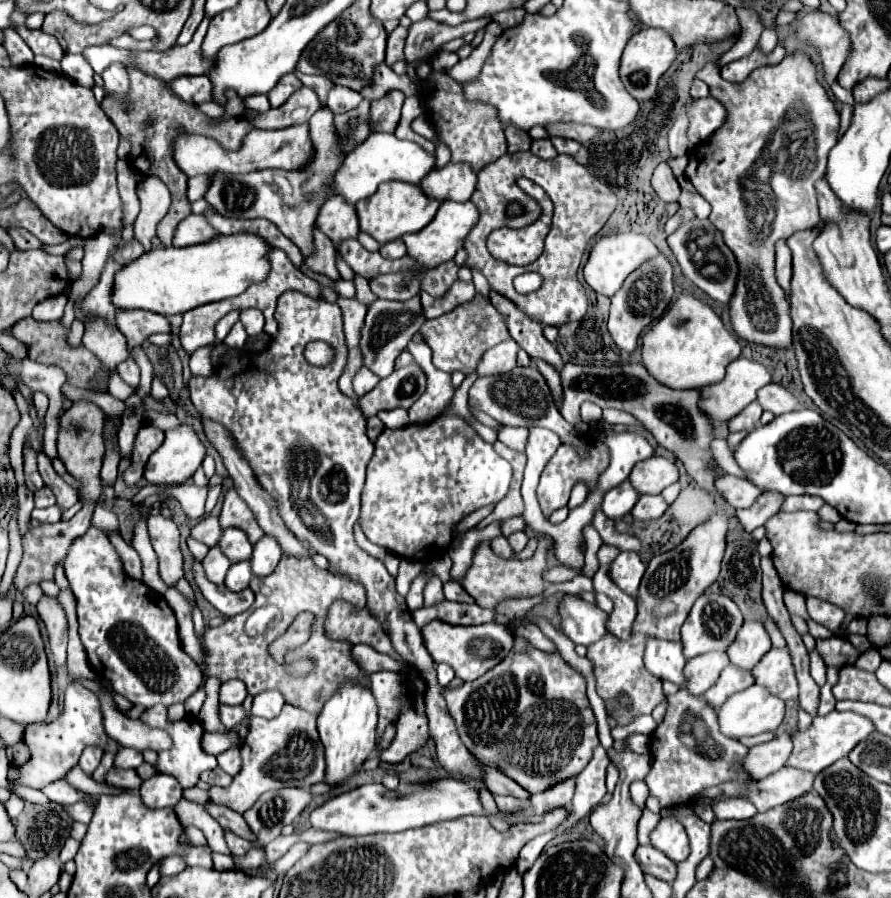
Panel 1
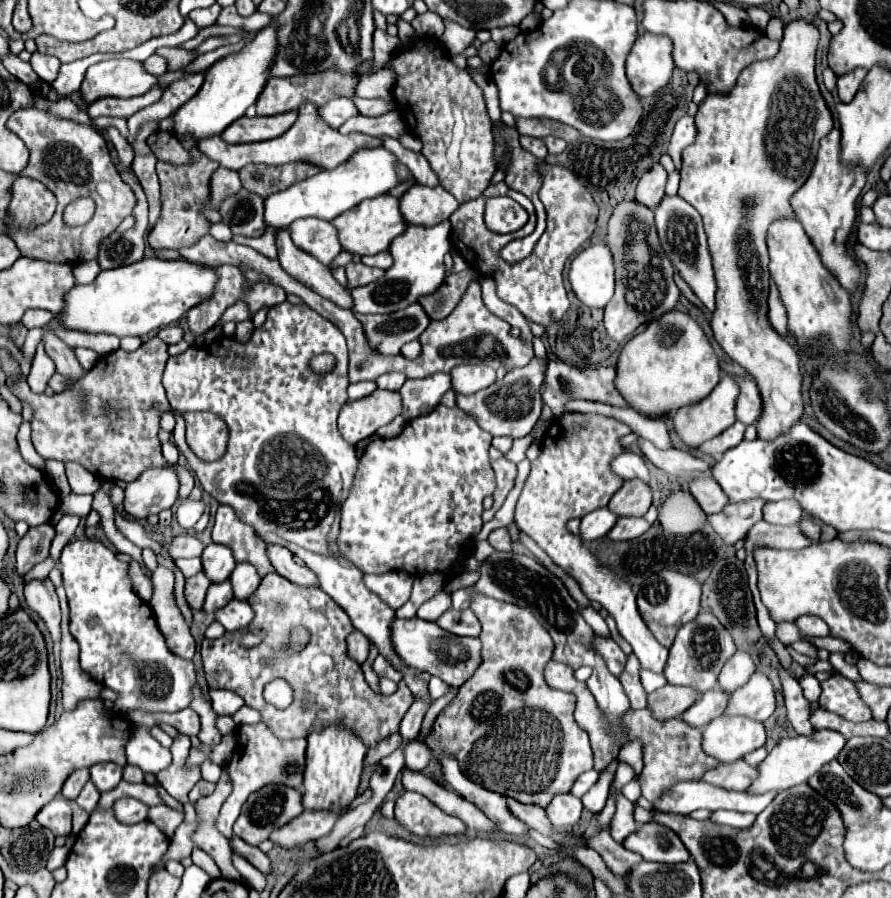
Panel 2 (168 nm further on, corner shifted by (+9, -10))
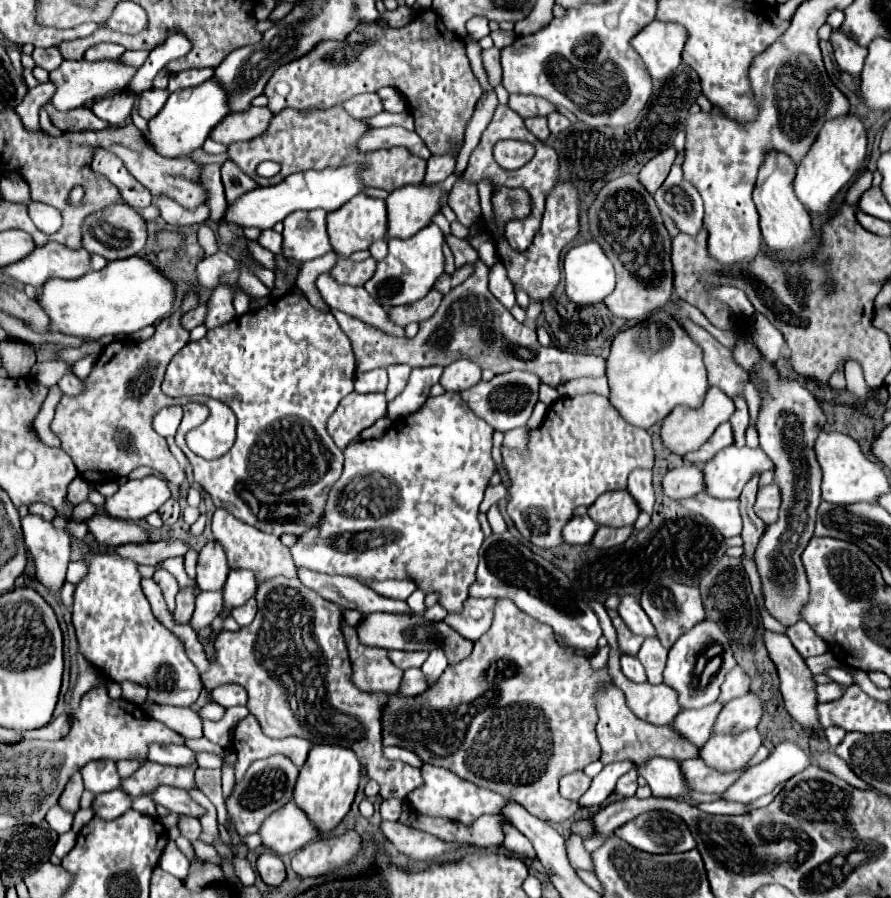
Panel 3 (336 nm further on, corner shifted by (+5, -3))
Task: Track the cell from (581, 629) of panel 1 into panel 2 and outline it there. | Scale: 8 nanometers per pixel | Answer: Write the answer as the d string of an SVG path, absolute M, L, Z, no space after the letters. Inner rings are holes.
M596 636L594 648L596 648L596 652L600 652L602 658L606 660L608 670L610 670L614 676L620 676L622 670L624 670L626 658L628 658L628 656L620 650L620 646L618 646L612 638L600 638L600 636Z

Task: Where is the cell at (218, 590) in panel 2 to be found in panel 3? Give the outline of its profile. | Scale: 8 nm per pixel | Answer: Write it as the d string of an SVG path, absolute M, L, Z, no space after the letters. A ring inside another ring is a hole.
M222 589L218 591L202 591L196 597L196 611L190 619L190 625L194 629L200 627L208 627L224 609L224 597L222 597Z

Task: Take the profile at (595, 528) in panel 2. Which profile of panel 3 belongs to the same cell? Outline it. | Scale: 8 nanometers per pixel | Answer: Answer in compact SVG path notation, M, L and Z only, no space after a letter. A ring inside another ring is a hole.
M584 515L584 517L572 517L562 533L568 545L586 545L592 541L596 529L598 523L594 523L588 515Z

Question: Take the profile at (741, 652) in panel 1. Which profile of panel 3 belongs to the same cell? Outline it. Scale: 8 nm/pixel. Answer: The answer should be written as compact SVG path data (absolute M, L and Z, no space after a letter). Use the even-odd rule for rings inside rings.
M736 665L736 667L728 673L728 677L726 677L724 685L722 685L722 693L720 693L718 699L720 699L722 703L728 703L730 699L748 693L748 689L750 689L750 677L748 677L748 673L746 673L740 665Z

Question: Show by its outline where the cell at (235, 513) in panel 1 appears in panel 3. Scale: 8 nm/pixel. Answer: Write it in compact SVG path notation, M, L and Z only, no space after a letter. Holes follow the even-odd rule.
M218 507L212 517L212 533L214 533L214 539L224 547L230 567L232 569L252 569L256 573L258 583L272 579L276 575L296 577L296 565L292 561L290 549L282 545L282 541L276 535L268 535L268 533L258 531L256 527L244 525L240 519L232 517L232 513L228 513L224 507Z

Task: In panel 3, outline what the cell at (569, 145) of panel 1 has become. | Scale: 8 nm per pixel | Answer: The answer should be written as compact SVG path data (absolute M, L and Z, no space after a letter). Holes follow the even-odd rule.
M560 113L548 115L548 127L550 127L550 133L552 135L564 133L564 129L568 129L568 125L570 125L570 121L564 115L560 115Z

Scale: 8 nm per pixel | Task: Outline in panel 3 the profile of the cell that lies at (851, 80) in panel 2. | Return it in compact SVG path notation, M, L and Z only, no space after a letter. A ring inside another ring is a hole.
M834 29L830 41L834 45L834 57L836 57L836 63L840 65L840 69L844 73L852 75L854 79L858 79L860 73L862 73L868 49L856 45L856 41L852 41L850 37L842 35L840 29Z

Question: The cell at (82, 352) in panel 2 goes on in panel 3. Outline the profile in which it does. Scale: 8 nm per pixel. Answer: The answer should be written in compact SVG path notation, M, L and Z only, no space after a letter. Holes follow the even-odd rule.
M86 355L86 357L82 357L80 361L76 361L76 363L72 365L72 373L76 373L80 379L84 379L84 377L90 373L94 361L96 361L96 355Z

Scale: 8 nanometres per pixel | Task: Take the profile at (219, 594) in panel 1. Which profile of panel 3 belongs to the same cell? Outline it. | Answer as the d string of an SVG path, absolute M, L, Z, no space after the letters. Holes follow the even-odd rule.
M252 597L248 603L236 607L236 609L230 609L230 615L234 617L234 621L240 625L240 627L246 627L254 621L256 617L256 599Z

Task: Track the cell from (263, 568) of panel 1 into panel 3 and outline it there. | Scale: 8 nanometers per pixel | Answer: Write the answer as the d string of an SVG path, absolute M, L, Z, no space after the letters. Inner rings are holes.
M232 569L224 585L224 609L244 605L256 593L256 577L250 569Z

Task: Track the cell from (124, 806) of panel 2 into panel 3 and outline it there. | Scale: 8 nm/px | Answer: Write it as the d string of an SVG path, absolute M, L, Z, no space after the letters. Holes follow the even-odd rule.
M122 789L100 793L96 795L92 809L102 819L116 819L132 809L132 797L128 797L128 793L124 793Z

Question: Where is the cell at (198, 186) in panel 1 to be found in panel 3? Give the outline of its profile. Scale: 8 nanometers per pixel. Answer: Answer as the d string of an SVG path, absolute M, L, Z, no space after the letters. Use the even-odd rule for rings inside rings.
M224 161L222 165L222 183L226 189L226 201L232 205L238 197L242 197L244 193L256 189L256 183L238 169L238 165L234 161Z

